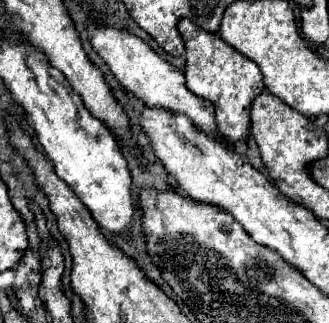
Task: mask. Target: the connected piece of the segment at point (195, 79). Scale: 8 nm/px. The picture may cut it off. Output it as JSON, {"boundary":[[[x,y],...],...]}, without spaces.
{"boundary":[[[188,18],[180,20],[178,30],[186,44],[186,86],[200,98],[212,102],[216,108],[214,118],[218,132],[230,142],[248,140],[250,136],[250,104],[252,100],[264,92],[262,72],[256,62],[248,60],[240,52],[236,52],[230,44],[226,44],[218,34],[204,32],[196,28]]]}

